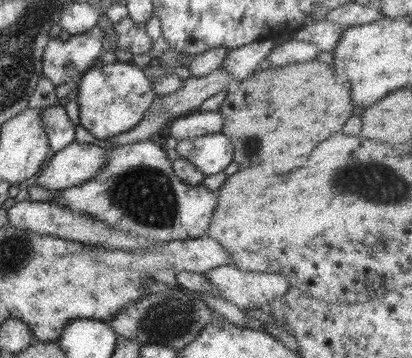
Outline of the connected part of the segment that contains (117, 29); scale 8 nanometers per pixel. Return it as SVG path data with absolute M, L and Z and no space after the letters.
M129 17L113 24L113 30L116 33L116 47L133 56L150 52L154 43L148 33L146 33L145 24L136 24Z

